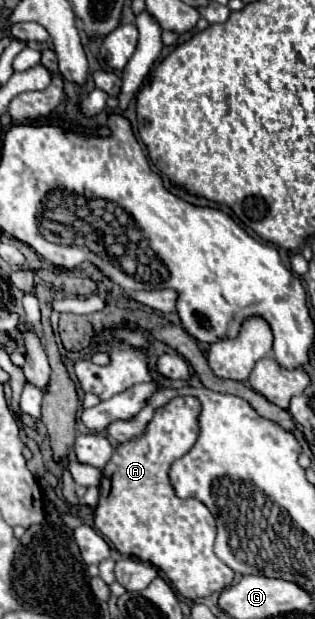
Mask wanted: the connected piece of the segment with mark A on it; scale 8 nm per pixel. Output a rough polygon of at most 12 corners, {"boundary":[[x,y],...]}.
{"boundary":[[199,399],[159,407],[103,469],[95,527],[183,597],[235,577],[201,501],[169,465],[193,447]]}

